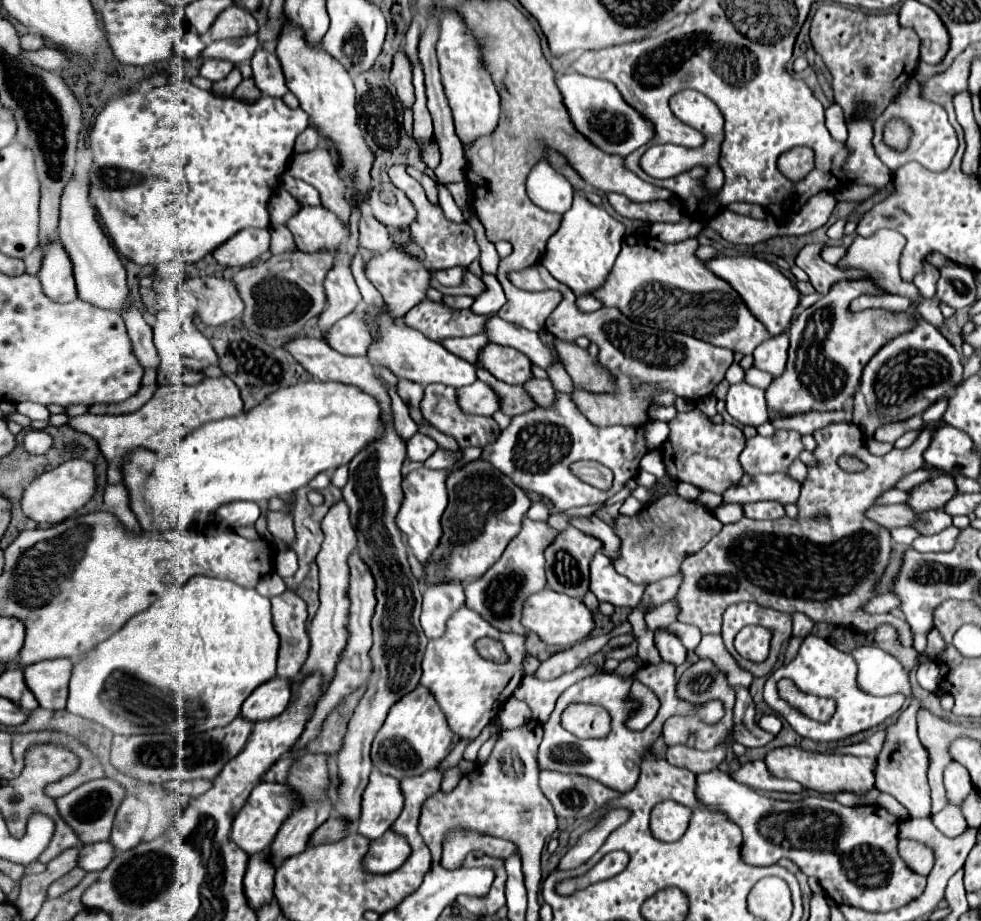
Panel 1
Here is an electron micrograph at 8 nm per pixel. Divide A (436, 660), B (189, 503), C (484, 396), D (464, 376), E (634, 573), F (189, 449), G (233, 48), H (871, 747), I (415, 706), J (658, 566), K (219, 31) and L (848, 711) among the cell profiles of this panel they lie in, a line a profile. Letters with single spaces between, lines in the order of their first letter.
A
B F
C
D
E J
G
H
I
K
L

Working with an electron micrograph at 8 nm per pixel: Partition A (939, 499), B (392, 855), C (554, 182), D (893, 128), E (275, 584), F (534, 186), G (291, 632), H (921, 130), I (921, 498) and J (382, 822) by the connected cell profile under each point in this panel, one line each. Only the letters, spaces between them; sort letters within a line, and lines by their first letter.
A I
B
C F
D
E
G
H
J

